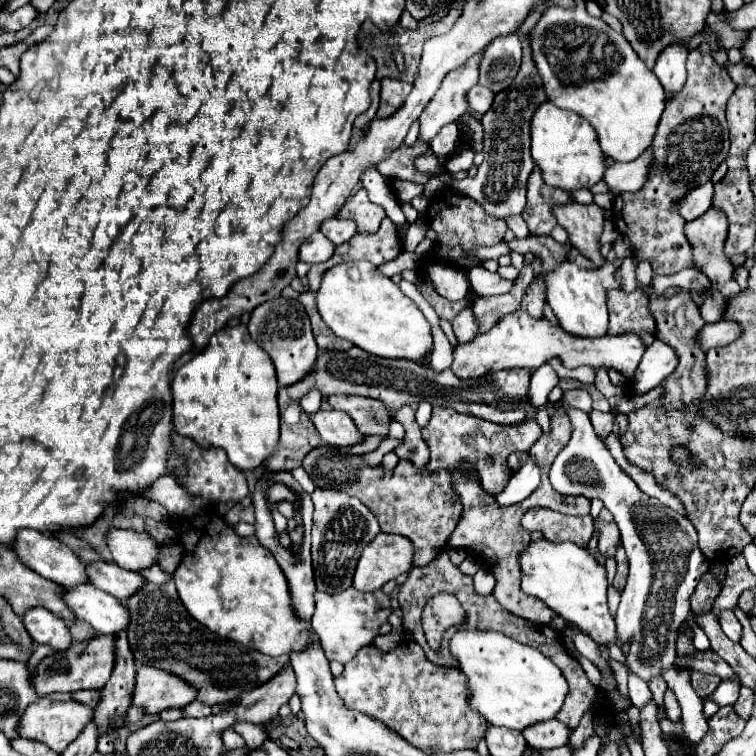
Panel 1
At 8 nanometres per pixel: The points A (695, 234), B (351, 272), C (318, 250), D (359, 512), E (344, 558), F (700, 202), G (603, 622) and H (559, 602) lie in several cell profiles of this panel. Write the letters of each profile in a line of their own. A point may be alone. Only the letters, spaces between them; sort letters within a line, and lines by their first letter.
A
B
C
D E
F
G H

